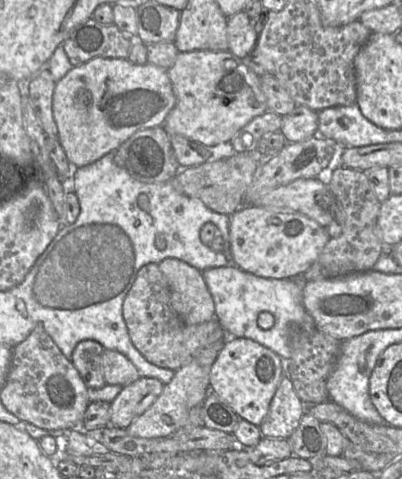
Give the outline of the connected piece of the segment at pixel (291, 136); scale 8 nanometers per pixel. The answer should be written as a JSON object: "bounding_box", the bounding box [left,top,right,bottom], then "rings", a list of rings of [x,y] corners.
{"bounding_box":[280,105,318,143],"rings":[[[304,105],[282,116],[280,132],[287,143],[300,142],[318,135],[318,112]]]}

